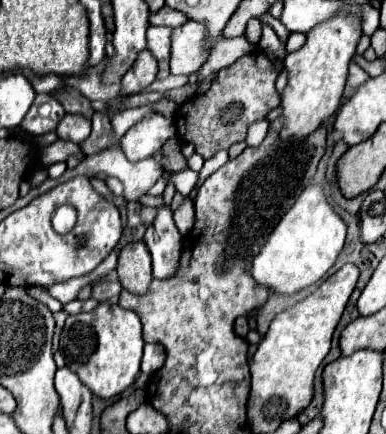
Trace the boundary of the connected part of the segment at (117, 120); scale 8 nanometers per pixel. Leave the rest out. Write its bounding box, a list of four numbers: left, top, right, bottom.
[111,106,153,140]

